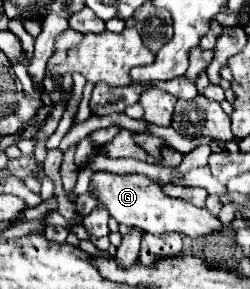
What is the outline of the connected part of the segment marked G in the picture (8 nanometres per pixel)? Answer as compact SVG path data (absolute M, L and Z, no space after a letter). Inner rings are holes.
M96 171L90 175L90 187L94 197L106 207L110 217L128 227L138 227L150 233L176 231L188 237L204 237L214 231L222 231L222 223L206 207L196 207L188 201L164 195L162 185L158 181L152 181L140 173L116 175L108 171Z

